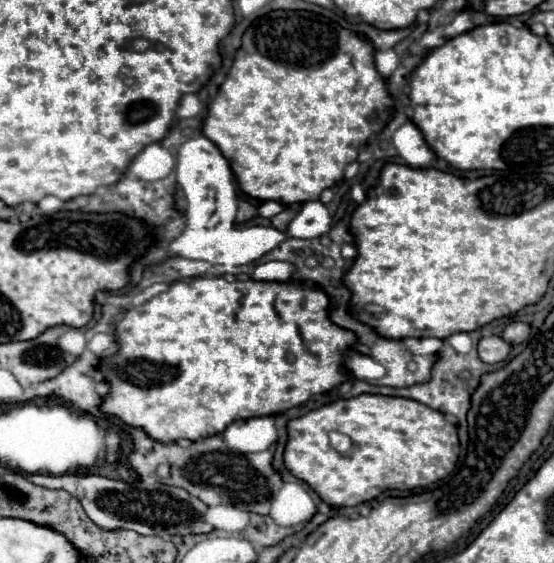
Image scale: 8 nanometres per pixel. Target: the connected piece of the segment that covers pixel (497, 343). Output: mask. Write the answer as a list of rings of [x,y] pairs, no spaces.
[[[488,336],[488,338],[482,338],[480,344],[478,344],[478,354],[484,362],[488,364],[498,364],[498,362],[504,362],[510,354],[512,346],[502,340],[500,336]]]

